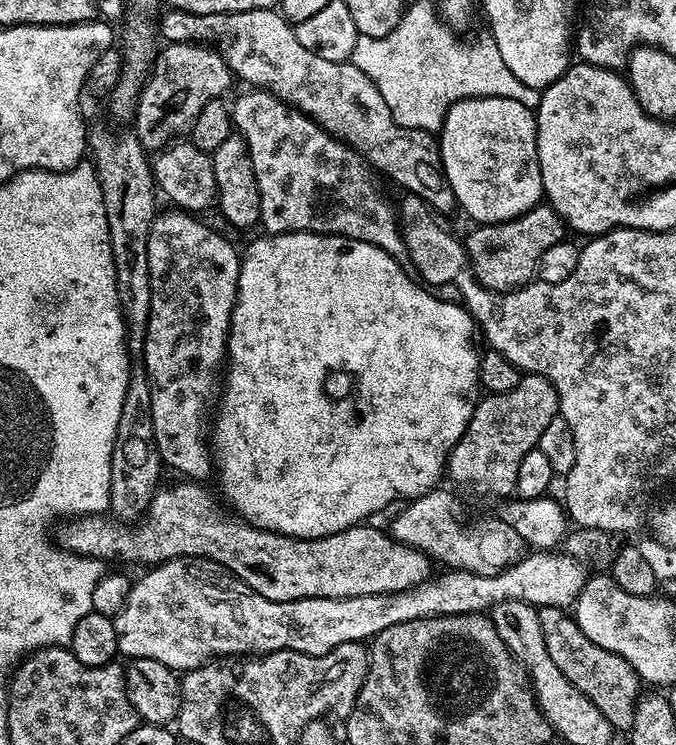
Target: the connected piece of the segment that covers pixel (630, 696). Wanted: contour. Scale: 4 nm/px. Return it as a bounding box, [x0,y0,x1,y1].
[539,608,642,729]

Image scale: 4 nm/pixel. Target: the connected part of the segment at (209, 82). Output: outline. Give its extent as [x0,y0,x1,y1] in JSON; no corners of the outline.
[134,43,234,150]

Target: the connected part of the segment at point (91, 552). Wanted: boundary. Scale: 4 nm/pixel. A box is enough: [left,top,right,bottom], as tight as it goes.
[62,482,430,600]

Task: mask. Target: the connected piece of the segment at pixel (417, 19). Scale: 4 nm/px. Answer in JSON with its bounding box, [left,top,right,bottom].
[350,4,541,134]

